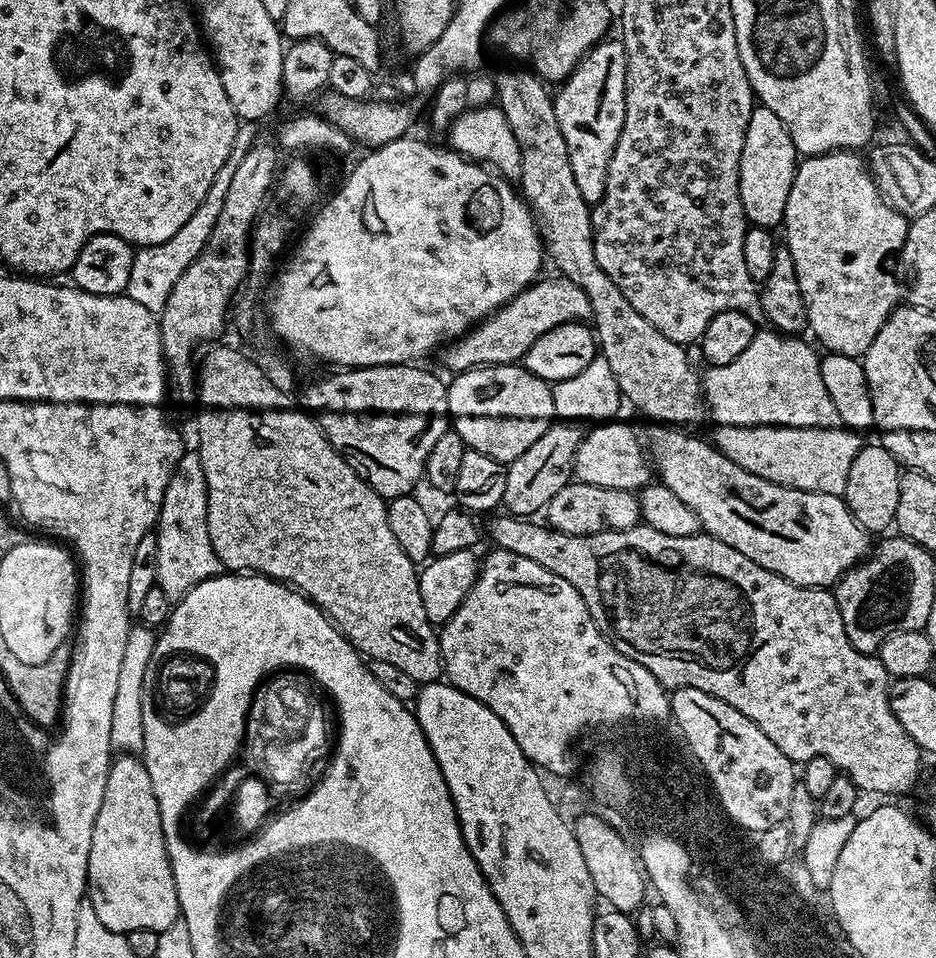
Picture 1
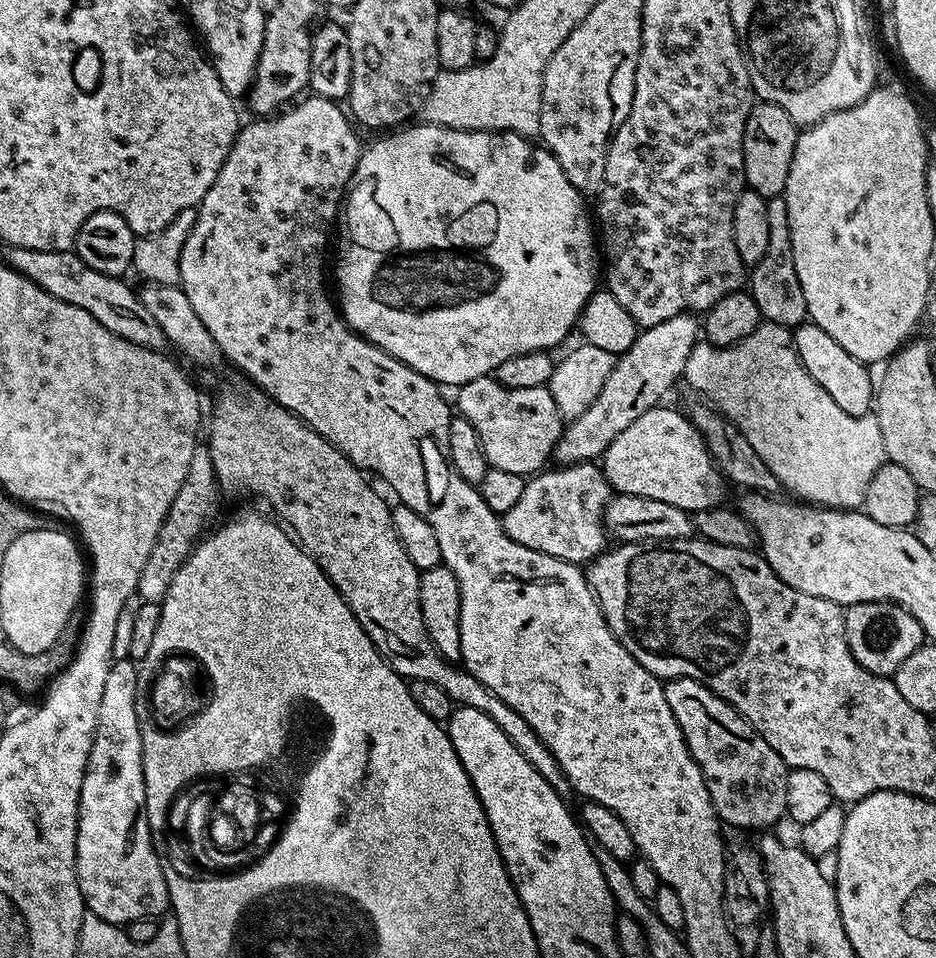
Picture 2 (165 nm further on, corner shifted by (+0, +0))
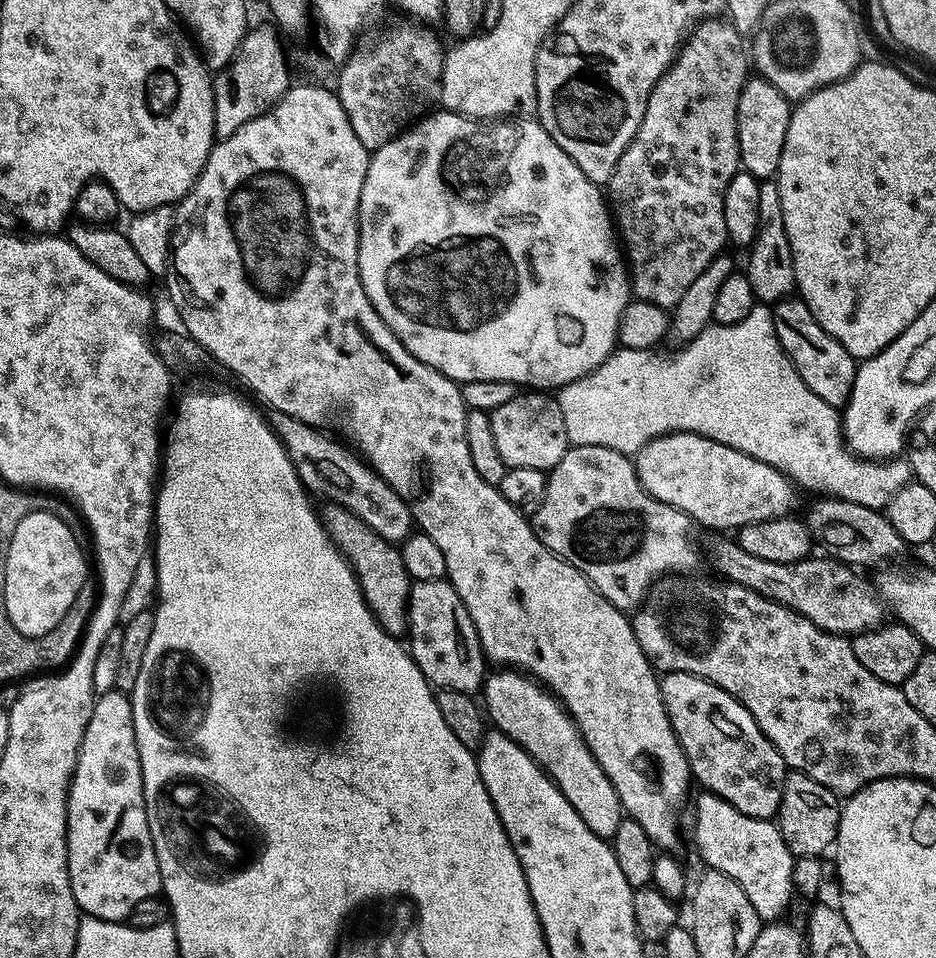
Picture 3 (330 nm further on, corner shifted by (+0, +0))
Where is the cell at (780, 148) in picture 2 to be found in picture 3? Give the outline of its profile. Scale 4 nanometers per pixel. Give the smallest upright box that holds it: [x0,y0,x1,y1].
[736,74,792,182]

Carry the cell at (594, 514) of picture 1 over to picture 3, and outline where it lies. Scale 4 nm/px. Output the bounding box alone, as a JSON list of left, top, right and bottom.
[702,534,886,637]

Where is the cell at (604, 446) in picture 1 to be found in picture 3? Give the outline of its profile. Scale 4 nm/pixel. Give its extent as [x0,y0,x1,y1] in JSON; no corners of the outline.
[634,432,797,534]

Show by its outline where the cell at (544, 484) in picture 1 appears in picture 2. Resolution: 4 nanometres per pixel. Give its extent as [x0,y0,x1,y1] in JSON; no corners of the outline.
[554,312,702,465]

